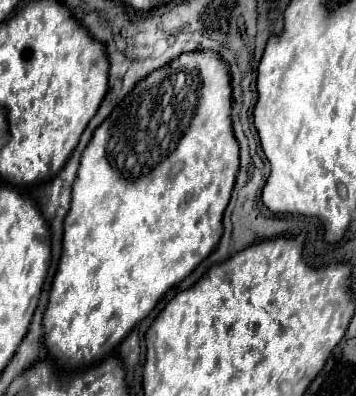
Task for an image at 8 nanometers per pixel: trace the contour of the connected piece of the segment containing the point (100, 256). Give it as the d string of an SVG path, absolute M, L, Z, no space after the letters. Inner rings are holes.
M191 51L141 79L95 129L79 161L71 209L65 217L63 255L43 317L45 345L59 367L89 367L117 349L157 301L217 247L223 213L239 173L231 109L229 65L215 51Z

